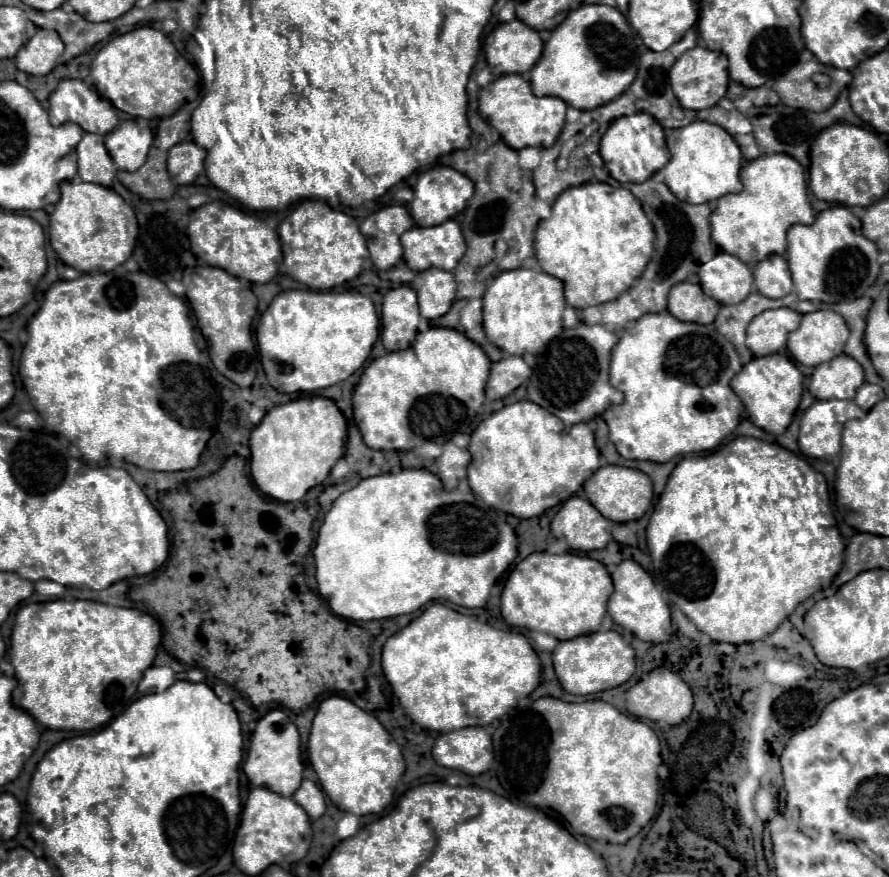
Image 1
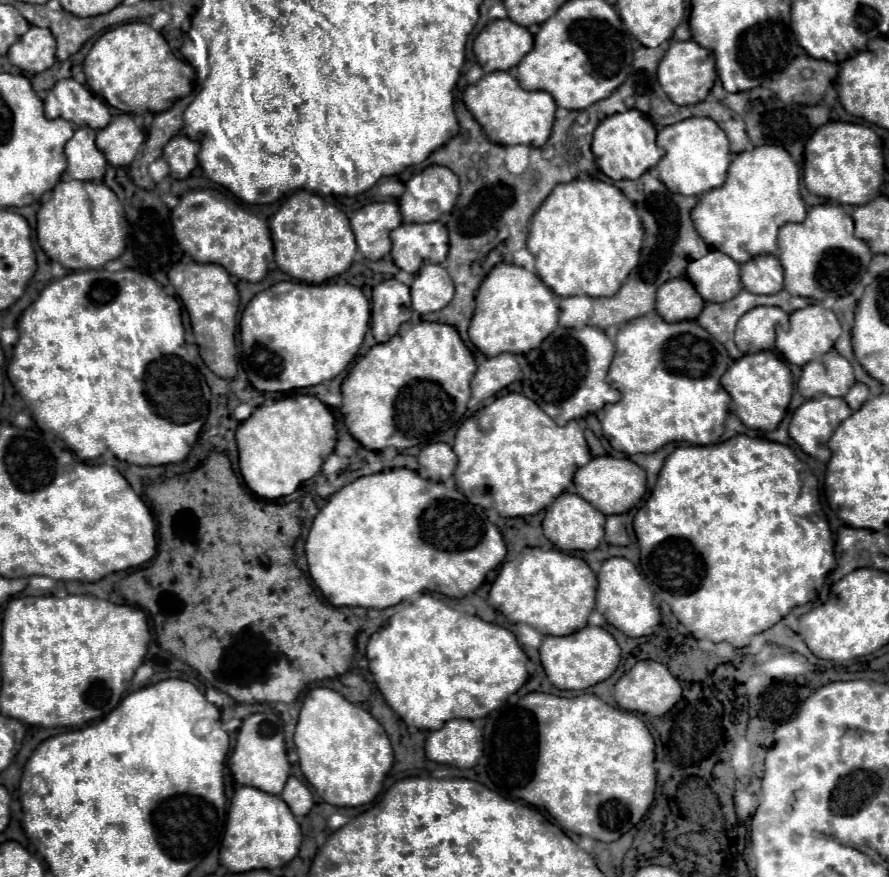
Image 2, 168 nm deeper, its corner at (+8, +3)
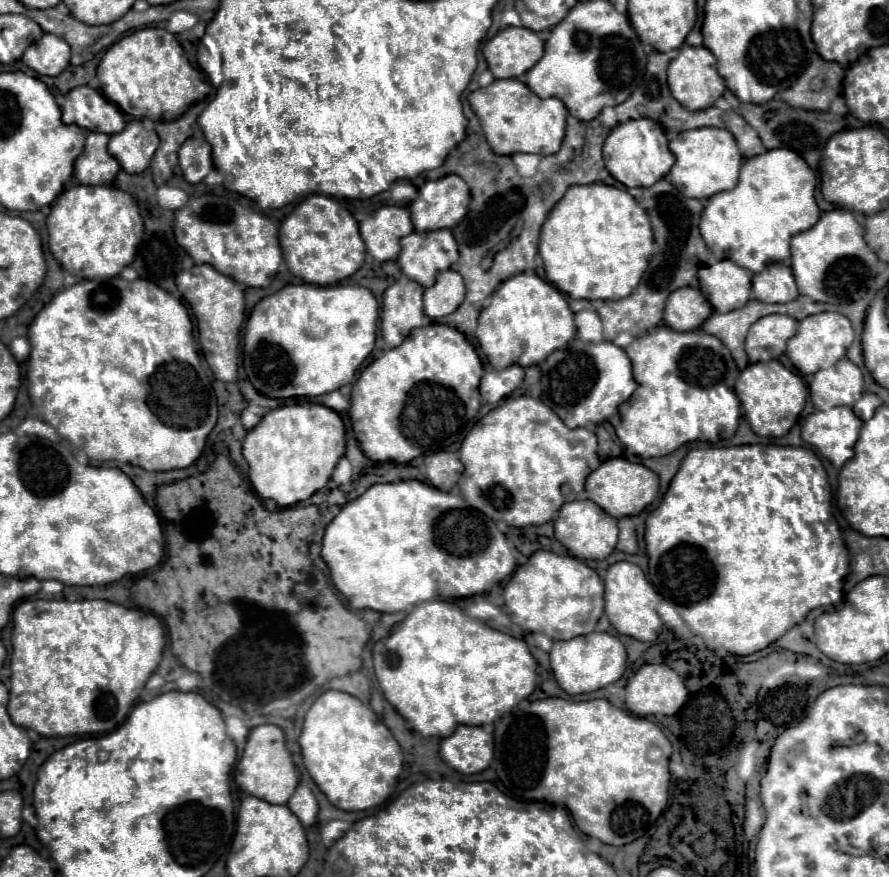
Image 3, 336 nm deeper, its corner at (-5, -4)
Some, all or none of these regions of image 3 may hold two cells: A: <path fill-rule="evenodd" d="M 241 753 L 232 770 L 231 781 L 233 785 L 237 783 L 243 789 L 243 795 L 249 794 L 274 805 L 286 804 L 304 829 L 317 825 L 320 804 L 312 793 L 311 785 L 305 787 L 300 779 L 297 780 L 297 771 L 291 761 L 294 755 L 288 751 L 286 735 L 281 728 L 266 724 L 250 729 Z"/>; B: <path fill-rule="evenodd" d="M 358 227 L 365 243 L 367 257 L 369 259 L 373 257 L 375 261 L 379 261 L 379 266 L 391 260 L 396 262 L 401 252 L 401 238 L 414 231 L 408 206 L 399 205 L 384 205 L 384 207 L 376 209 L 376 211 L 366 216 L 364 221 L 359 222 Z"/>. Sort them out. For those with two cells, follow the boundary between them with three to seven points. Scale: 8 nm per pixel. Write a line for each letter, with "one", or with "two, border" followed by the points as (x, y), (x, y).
A: two, border (300, 782), (294, 788), (286, 804)
B: one

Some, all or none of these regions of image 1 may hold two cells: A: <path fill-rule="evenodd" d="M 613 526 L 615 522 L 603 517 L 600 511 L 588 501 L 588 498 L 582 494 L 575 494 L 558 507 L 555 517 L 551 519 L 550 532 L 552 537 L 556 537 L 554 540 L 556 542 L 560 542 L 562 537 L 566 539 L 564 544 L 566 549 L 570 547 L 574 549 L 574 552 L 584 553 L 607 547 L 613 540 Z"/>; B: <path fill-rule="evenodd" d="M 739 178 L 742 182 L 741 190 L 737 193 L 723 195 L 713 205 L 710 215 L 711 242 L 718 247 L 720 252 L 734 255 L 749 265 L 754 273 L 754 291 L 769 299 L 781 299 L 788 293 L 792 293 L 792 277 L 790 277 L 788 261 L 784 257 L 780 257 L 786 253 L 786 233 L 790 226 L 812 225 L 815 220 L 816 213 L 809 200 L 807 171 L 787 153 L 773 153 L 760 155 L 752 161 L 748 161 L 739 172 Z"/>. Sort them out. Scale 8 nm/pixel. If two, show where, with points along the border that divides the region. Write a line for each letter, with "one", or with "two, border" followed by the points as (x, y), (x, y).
A: one
B: two, border (779, 255), (770, 254), (756, 262), (751, 268)

